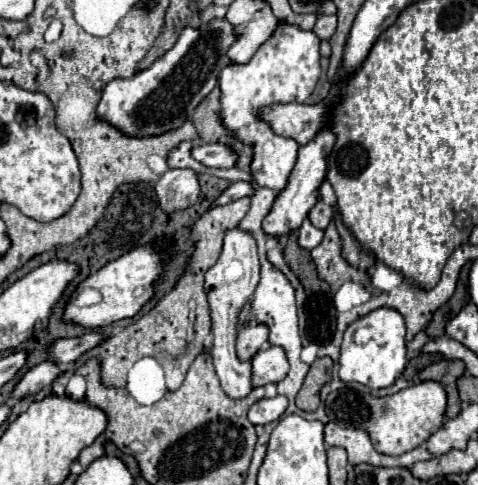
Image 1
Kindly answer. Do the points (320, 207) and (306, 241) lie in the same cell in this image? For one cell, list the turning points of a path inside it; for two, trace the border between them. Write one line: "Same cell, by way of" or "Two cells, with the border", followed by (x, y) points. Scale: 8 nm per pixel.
Two cells, with the border (308, 217), (310, 219), (310, 222), (314, 226), (316, 226), (316, 228), (320, 228), (320, 230), (325, 231)

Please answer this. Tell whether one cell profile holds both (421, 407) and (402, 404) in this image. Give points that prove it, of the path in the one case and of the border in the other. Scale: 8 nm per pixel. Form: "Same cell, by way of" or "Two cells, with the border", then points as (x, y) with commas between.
Same cell, by way of (412, 408)

